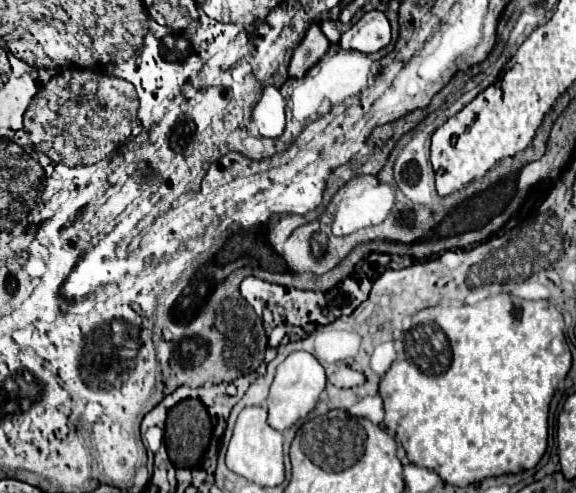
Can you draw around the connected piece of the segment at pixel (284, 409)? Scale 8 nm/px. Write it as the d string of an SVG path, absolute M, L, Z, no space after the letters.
M293 352L289 354L277 368L275 380L269 392L269 426L283 432L291 428L297 420L305 418L319 402L321 392L325 390L325 370L317 362L317 358L309 352Z

